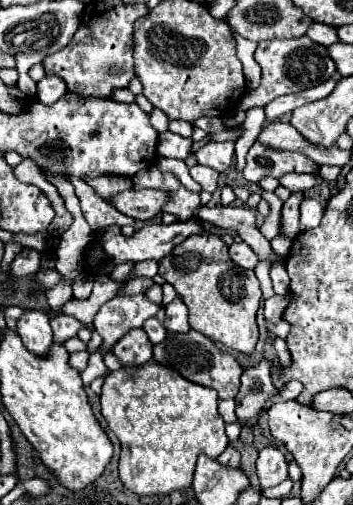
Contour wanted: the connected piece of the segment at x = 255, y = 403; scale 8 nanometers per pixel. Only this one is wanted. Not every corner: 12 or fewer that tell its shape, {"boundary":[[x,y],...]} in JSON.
{"boundary":[[270,359],[242,373],[236,417],[246,425],[278,395]]}

